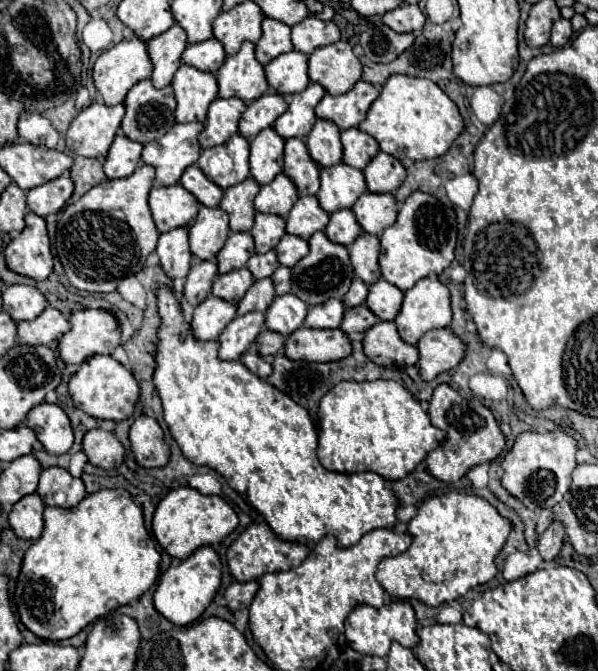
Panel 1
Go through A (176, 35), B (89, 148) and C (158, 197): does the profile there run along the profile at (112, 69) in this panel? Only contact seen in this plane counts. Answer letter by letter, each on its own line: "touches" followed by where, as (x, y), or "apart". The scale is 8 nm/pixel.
A: touches (150, 59)
B: touches (108, 105)
C: apart

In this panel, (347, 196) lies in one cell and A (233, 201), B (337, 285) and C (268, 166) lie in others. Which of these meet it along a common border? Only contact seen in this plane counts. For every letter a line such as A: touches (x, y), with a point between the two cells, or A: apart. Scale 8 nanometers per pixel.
A: apart
B: apart
C: apart

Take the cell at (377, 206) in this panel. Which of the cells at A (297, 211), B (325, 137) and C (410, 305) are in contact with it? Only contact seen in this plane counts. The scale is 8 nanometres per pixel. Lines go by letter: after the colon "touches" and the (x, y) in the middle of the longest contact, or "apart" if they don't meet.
A: apart
B: apart
C: apart

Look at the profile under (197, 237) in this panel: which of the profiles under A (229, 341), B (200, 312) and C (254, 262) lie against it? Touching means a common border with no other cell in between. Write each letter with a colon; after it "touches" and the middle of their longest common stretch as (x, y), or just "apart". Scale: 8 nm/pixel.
A: apart
B: apart
C: apart

